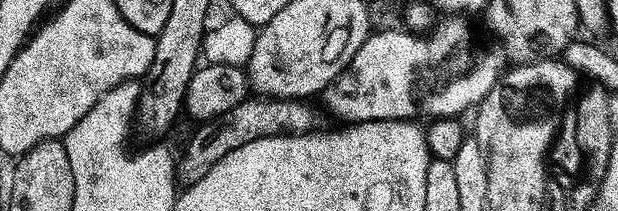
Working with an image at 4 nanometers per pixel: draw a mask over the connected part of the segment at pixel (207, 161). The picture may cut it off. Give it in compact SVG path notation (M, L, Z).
M246 98L241 100L227 114L219 114L215 118L198 123L193 137L185 144L181 156L176 161L177 179L188 186L199 182L231 150L239 150L239 146L247 146L247 142L255 142L259 138L284 136L286 134L308 134L318 127L317 116L313 113L312 103L304 99L270 100L268 98Z

